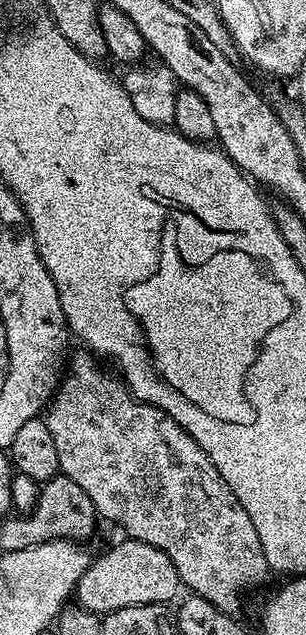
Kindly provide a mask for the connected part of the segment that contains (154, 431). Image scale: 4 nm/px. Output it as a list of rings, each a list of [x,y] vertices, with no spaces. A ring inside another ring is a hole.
[[[89,351],[81,352],[75,357],[73,354],[69,358],[68,368],[65,370],[62,380],[58,382],[58,387],[55,389],[53,397],[50,398],[49,406],[44,413],[46,426],[48,431],[52,431],[52,439],[56,443],[56,455],[60,459],[61,476],[72,479],[72,483],[76,483],[76,487],[80,487],[80,491],[84,491],[84,495],[88,495],[88,499],[92,499],[94,512],[103,522],[111,521],[112,524],[119,525],[126,532],[123,534],[127,538],[143,541],[164,551],[168,555],[168,559],[172,559],[172,567],[176,567],[179,582],[185,588],[187,585],[191,594],[208,599],[218,609],[223,609],[225,613],[237,614],[237,609],[242,605],[242,592],[249,585],[264,584],[266,576],[271,576],[272,573],[270,564],[264,559],[264,547],[260,547],[260,535],[256,535],[256,527],[252,527],[252,519],[248,519],[248,511],[244,511],[240,499],[236,495],[232,495],[228,483],[224,483],[224,479],[220,479],[220,471],[216,471],[212,459],[208,459],[208,455],[196,443],[194,436],[179,421],[172,419],[163,409],[157,409],[156,406],[149,405],[146,401],[139,401],[127,389],[125,380],[119,379],[113,372],[111,372],[112,374],[105,373],[98,366],[99,358],[95,354]]]

